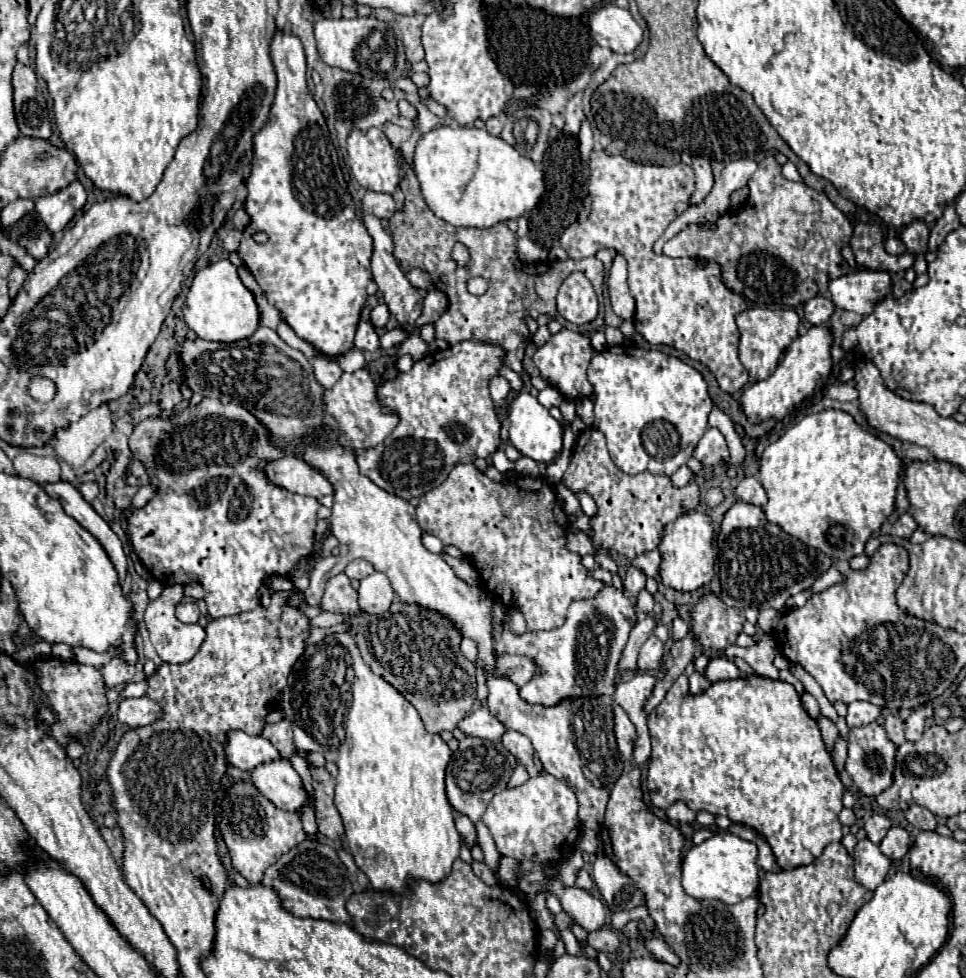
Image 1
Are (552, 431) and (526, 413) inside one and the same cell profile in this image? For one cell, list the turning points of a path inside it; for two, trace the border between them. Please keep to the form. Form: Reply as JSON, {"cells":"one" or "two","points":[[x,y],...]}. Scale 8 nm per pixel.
{"cells":"one","points":[[549,436]]}

